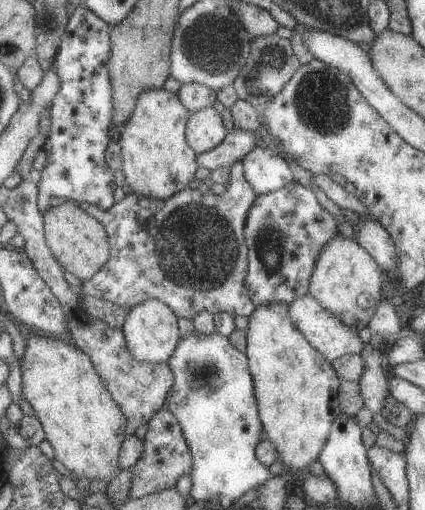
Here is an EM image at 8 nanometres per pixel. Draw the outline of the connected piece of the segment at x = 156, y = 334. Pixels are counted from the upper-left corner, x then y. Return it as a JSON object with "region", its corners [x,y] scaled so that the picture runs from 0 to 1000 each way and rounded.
{"region":[[[348,588],[313,602],[289,641],[306,694],[329,710],[398,712],[431,663],[419,643],[419,624],[395,596],[372,588]]]}

